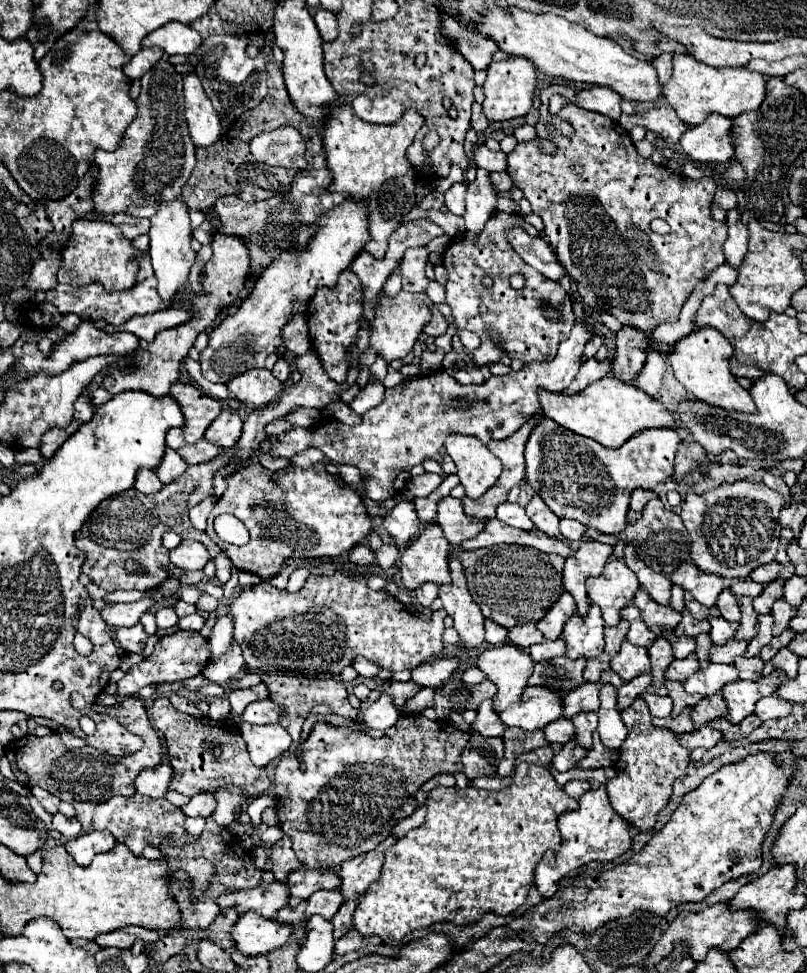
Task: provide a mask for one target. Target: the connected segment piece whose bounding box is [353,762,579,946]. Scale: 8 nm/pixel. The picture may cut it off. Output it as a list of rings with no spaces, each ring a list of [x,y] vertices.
[[[521,762],[515,770],[515,776],[513,776],[513,782],[509,788],[505,790],[499,790],[497,794],[489,792],[489,790],[479,790],[479,788],[473,788],[473,786],[467,786],[465,790],[453,786],[453,788],[445,788],[445,786],[437,786],[429,792],[427,796],[427,818],[425,822],[411,830],[403,840],[397,840],[391,848],[385,850],[385,862],[383,862],[383,868],[381,868],[381,876],[377,882],[373,882],[369,886],[369,890],[361,896],[359,900],[359,906],[355,908],[355,914],[353,914],[353,928],[363,936],[379,936],[383,940],[383,944],[399,944],[409,932],[413,930],[423,930],[423,928],[429,928],[431,924],[435,922],[453,922],[455,926],[467,926],[467,924],[475,924],[481,920],[483,914],[487,912],[493,912],[493,914],[501,914],[501,916],[507,916],[507,914],[513,914],[527,898],[529,894],[529,888],[533,886],[533,876],[535,876],[535,866],[539,864],[539,860],[543,858],[543,854],[547,850],[557,850],[561,846],[561,834],[559,834],[559,828],[557,828],[557,818],[563,814],[563,812],[571,812],[571,810],[577,810],[579,808],[579,802],[571,796],[567,796],[559,786],[557,782],[553,780],[553,776],[549,774],[549,770],[545,766],[539,766],[539,764],[525,764]]]

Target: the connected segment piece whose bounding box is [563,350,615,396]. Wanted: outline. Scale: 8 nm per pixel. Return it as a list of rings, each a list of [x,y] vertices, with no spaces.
[[[611,350],[609,356],[607,356],[603,362],[597,360],[597,358],[589,358],[587,362],[583,362],[579,374],[573,378],[573,382],[569,384],[569,388],[563,390],[563,394],[569,394],[569,396],[571,396],[571,394],[577,394],[577,392],[585,390],[593,380],[599,380],[599,378],[607,376],[609,370],[611,370],[613,360],[615,360],[615,350]]]

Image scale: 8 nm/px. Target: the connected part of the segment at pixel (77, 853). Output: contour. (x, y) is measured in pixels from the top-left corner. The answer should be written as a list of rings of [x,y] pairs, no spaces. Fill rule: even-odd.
[[[83,832],[81,836],[69,840],[65,848],[79,866],[89,866],[97,854],[113,850],[115,844],[117,842],[109,836],[109,832]]]

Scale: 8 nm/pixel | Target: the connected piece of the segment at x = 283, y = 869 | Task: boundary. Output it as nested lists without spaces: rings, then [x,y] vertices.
[[[283,836],[273,848],[271,848],[271,862],[273,862],[273,876],[277,882],[285,882],[289,872],[293,870],[301,870],[303,864],[297,860],[293,848],[291,848],[291,840],[289,836]]]

